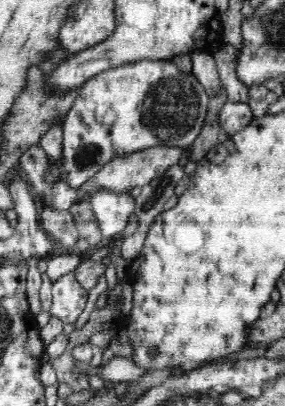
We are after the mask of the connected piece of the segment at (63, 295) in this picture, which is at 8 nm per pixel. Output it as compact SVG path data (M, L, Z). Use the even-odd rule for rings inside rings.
M74 271L63 274L57 282L52 282L51 292L51 316L61 319L63 324L75 323L85 308L88 291L80 285Z

